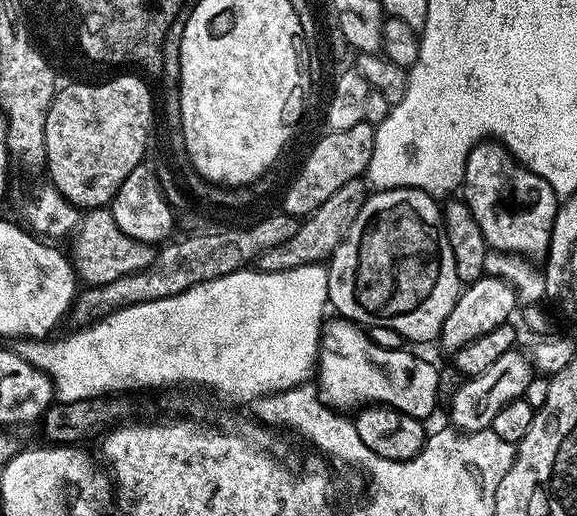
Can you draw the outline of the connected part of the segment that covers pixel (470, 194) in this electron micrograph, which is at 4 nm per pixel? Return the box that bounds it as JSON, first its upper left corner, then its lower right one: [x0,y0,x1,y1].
[461,139,560,259]

